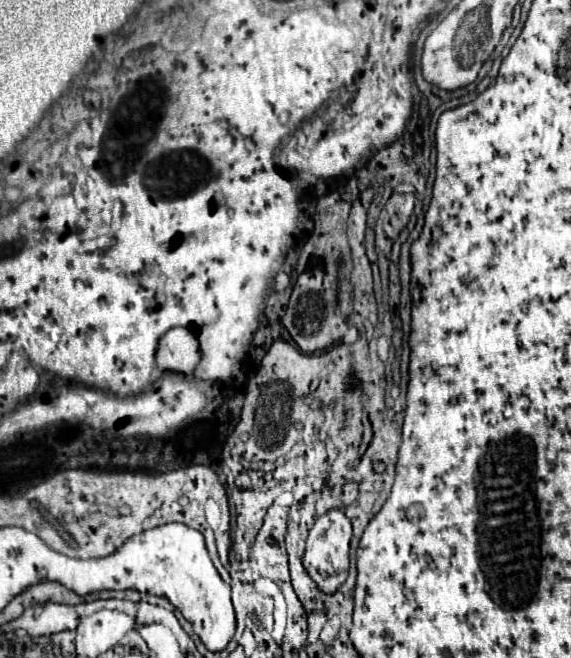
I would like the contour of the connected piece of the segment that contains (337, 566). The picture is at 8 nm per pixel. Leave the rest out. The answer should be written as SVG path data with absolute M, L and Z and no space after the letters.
M331 509L325 515L321 515L315 525L309 531L307 537L307 551L303 557L303 565L311 579L325 591L325 593L335 593L341 583L347 579L349 571L349 541L351 541L351 523L345 517L341 509Z

